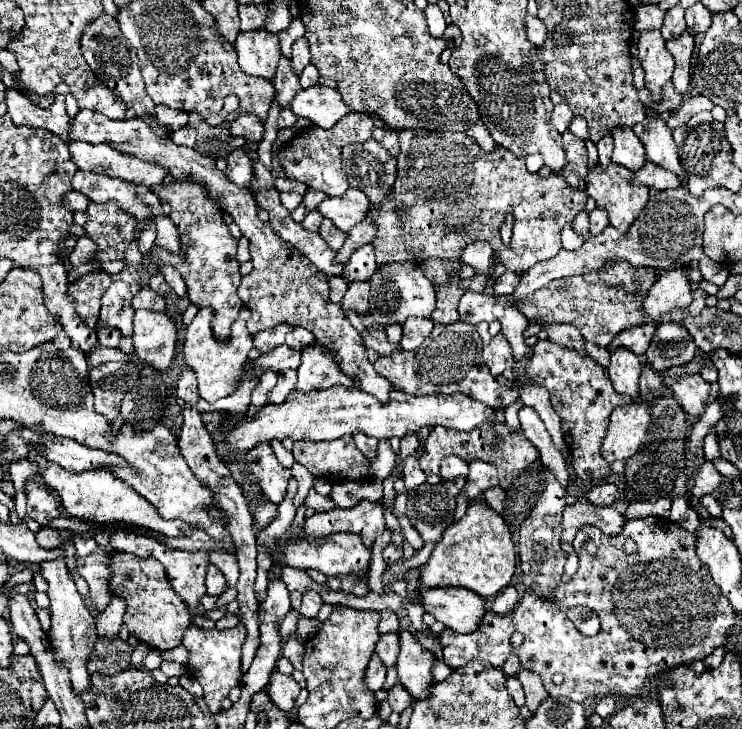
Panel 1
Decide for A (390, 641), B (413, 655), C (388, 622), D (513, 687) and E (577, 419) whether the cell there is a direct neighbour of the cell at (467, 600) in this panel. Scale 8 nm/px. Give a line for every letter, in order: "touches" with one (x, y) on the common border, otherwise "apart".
A: apart
B: apart
C: apart
D: apart
E: apart

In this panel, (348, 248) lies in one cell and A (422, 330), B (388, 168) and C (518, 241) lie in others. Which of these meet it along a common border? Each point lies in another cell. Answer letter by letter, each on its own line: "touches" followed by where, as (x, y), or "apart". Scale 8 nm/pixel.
A: apart
B: apart
C: touches (375, 227)

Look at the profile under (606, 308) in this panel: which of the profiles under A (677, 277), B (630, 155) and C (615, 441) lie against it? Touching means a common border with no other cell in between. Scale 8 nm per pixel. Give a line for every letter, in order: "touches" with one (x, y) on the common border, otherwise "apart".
A: touches (643, 301)
B: apart
C: apart

